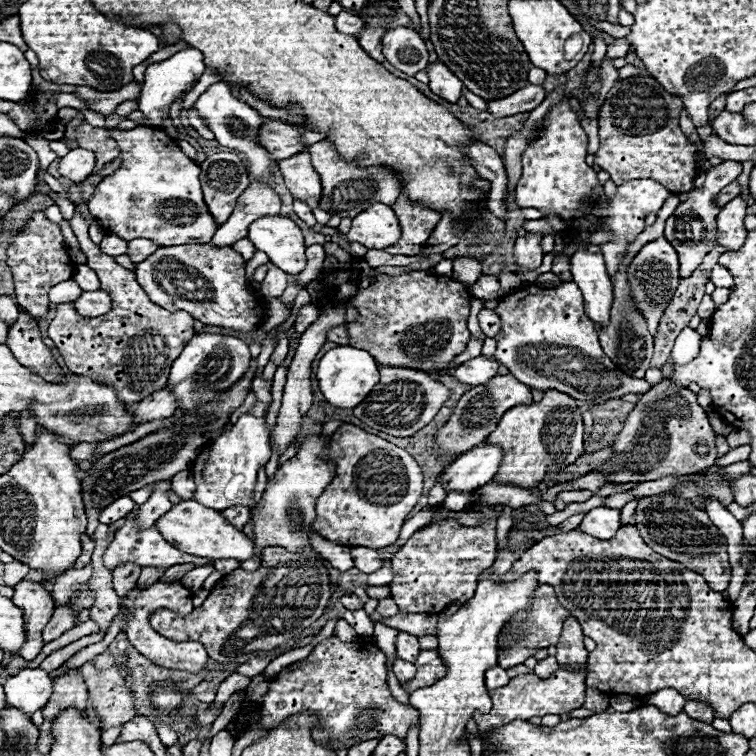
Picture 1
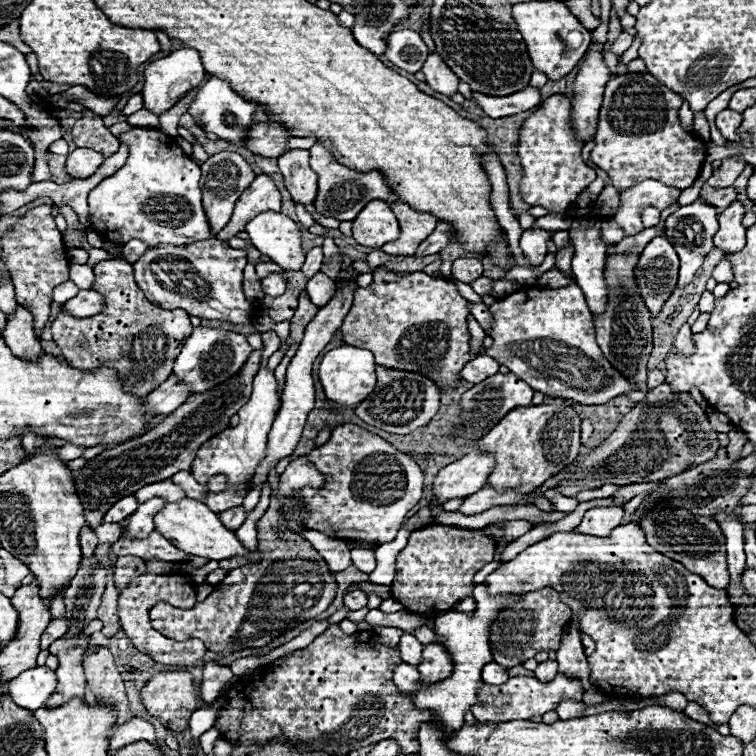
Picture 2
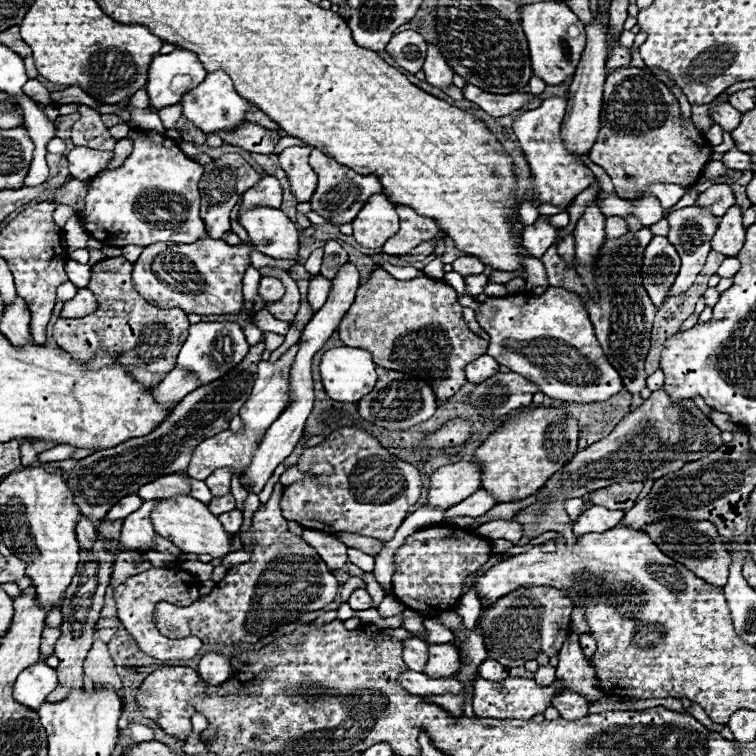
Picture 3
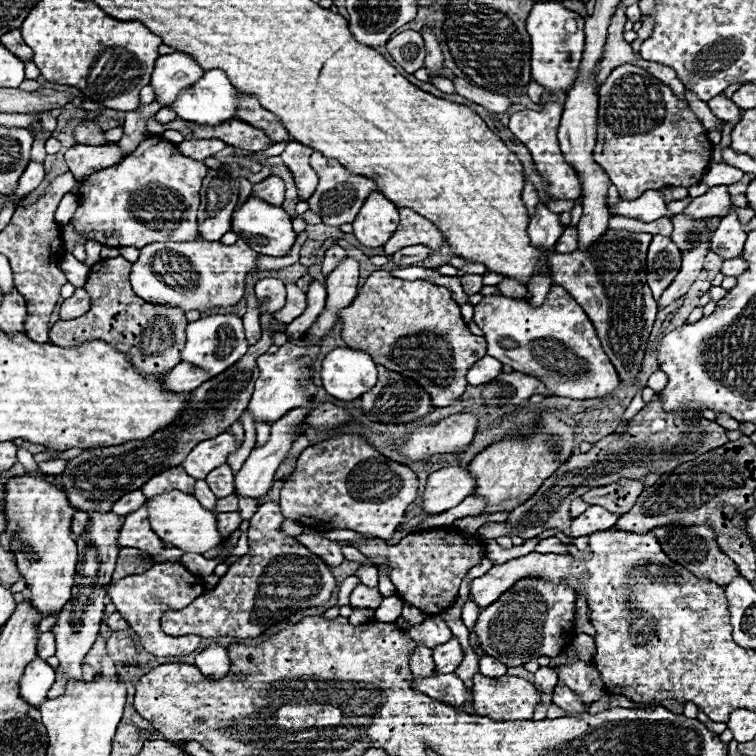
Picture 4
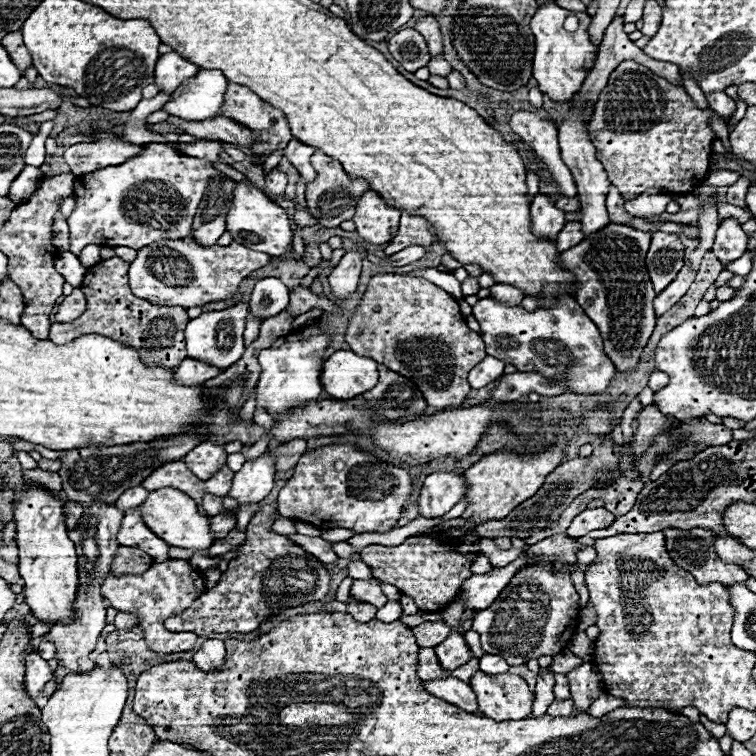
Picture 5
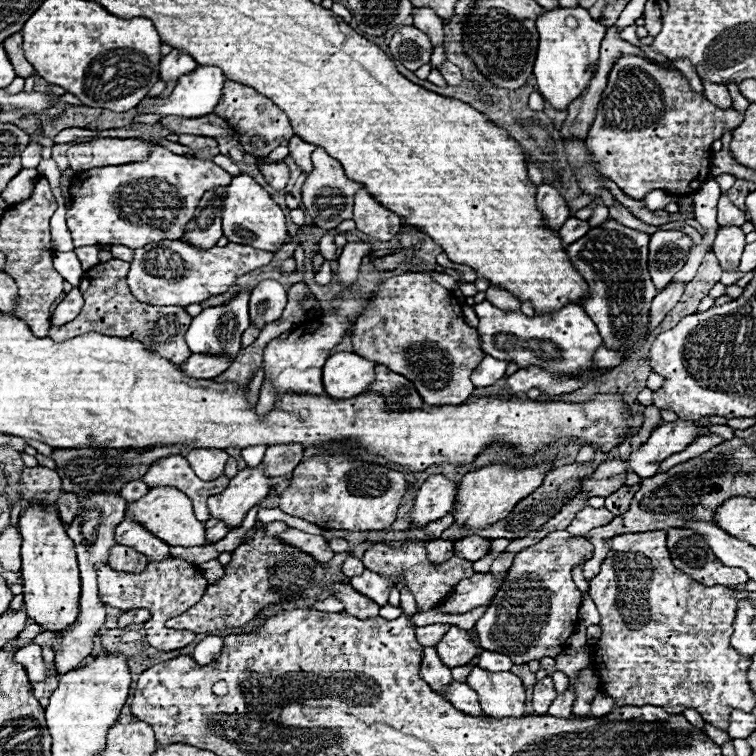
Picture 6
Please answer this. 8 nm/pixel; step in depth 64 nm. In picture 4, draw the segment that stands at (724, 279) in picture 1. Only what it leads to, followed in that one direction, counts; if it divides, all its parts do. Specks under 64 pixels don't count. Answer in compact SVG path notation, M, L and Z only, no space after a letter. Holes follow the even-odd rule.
M730 258L730 260L724 260L722 264L722 274L724 276L738 276L746 270L746 262L742 258Z

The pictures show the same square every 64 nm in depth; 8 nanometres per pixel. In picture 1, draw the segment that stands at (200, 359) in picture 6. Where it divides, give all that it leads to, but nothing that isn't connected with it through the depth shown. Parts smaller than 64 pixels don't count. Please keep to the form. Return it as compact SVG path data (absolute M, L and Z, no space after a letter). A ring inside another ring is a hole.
M166 386L164 390L138 402L138 406L134 410L134 424L132 426L140 426L140 424L150 422L150 420L168 418L174 414L174 410L176 410L176 400L174 400L170 388Z

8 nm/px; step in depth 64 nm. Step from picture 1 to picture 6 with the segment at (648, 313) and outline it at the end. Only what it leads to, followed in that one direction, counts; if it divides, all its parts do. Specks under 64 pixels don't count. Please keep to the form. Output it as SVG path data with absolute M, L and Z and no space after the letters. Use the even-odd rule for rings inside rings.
M658 230L650 238L650 276L658 290L666 288L674 274L686 264L692 240L678 230Z

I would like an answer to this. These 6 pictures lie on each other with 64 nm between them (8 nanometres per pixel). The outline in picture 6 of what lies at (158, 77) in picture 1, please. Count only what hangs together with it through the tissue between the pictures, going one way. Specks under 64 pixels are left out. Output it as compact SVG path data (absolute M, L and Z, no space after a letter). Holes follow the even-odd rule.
M172 50L170 54L162 56L162 60L160 60L160 80L166 84L174 82L180 76L192 72L192 68L196 68L196 66L198 64L188 54L184 54L180 50Z

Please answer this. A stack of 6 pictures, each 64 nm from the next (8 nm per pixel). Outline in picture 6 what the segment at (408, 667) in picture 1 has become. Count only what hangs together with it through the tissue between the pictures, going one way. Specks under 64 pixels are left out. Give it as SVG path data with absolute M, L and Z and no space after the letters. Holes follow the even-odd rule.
M452 680L444 690L440 690L442 696L446 696L460 712L468 712L472 716L484 716L476 692L466 682Z

